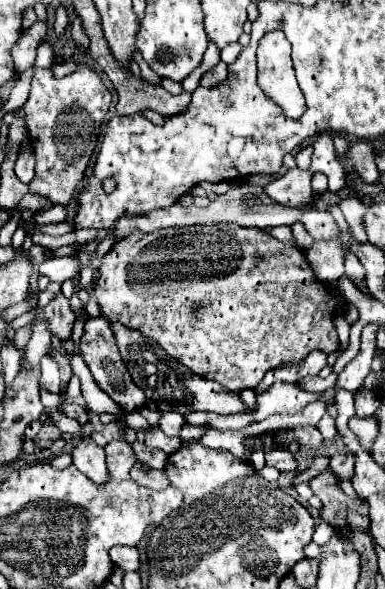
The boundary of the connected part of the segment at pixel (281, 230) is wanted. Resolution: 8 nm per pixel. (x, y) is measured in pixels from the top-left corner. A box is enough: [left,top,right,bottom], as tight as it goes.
[266,225,296,245]

